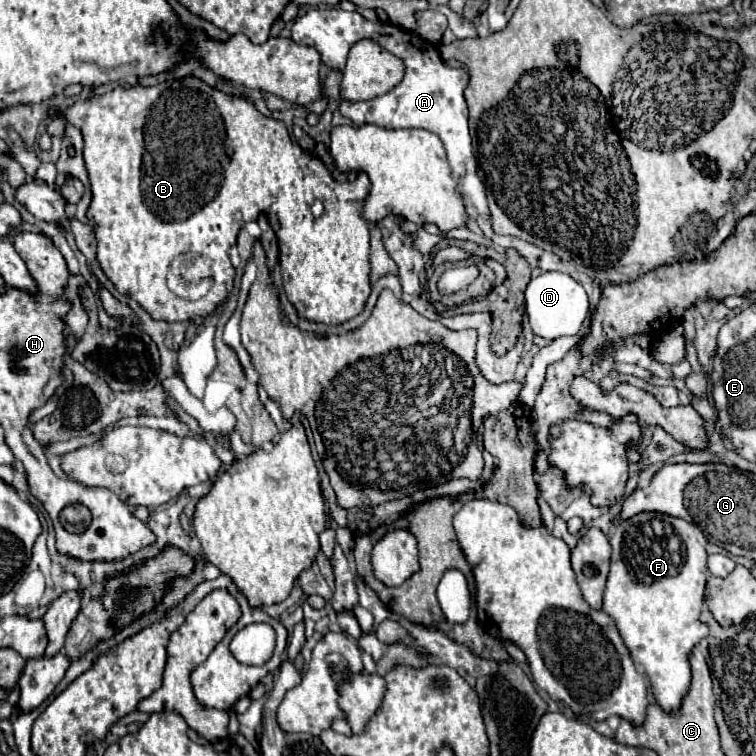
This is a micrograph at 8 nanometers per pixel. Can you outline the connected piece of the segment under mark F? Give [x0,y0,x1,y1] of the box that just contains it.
[602,512,708,712]

